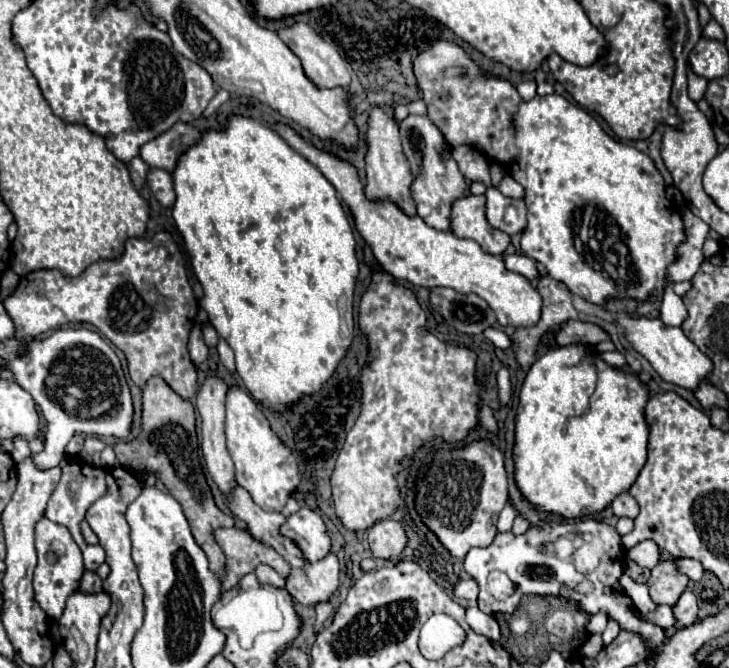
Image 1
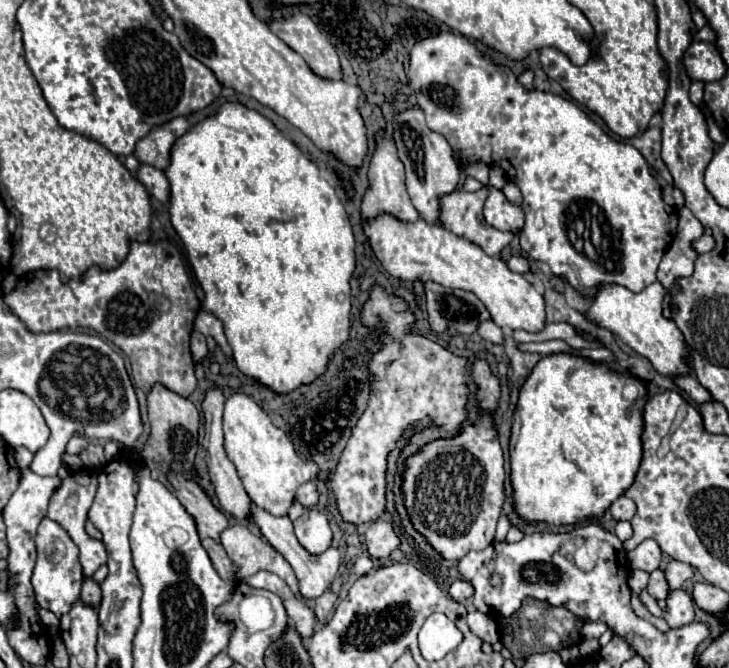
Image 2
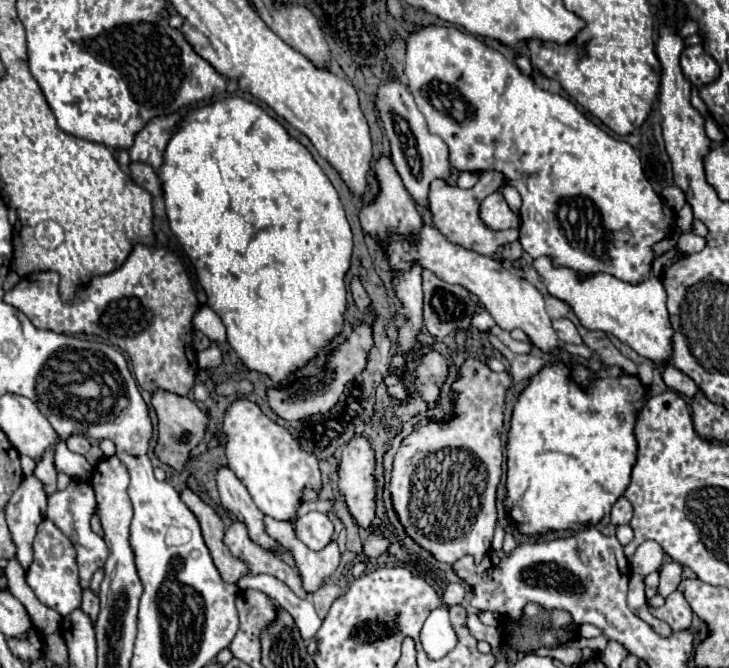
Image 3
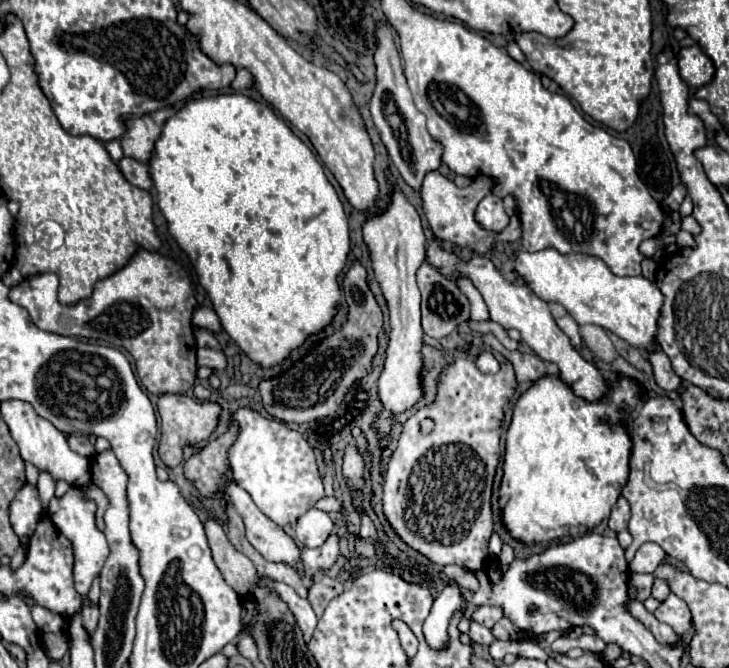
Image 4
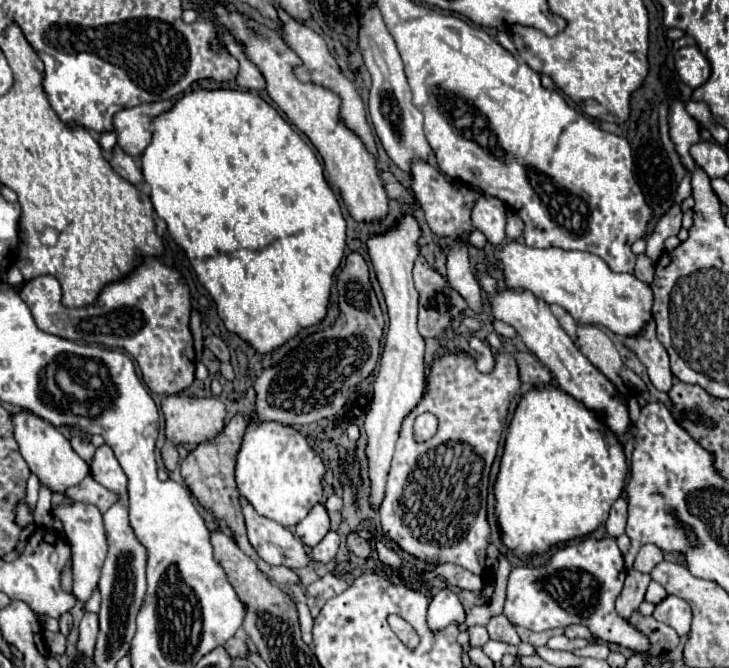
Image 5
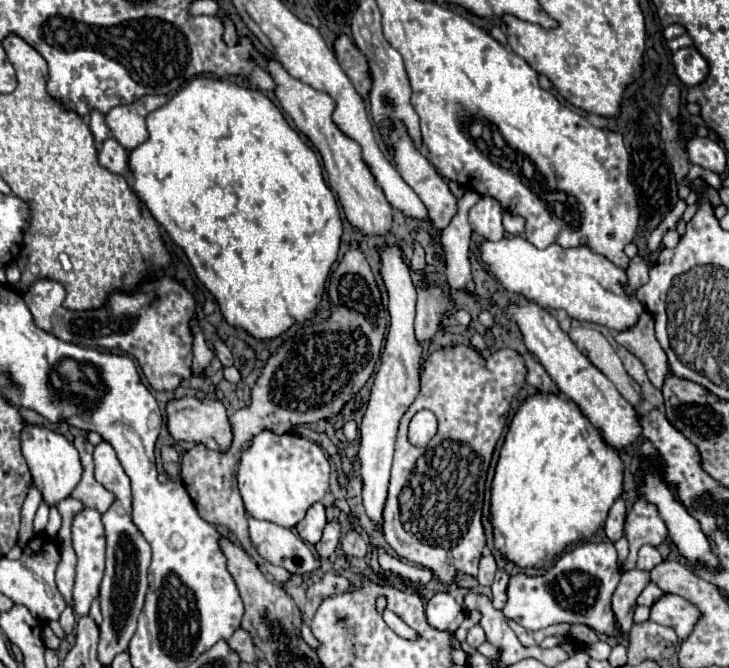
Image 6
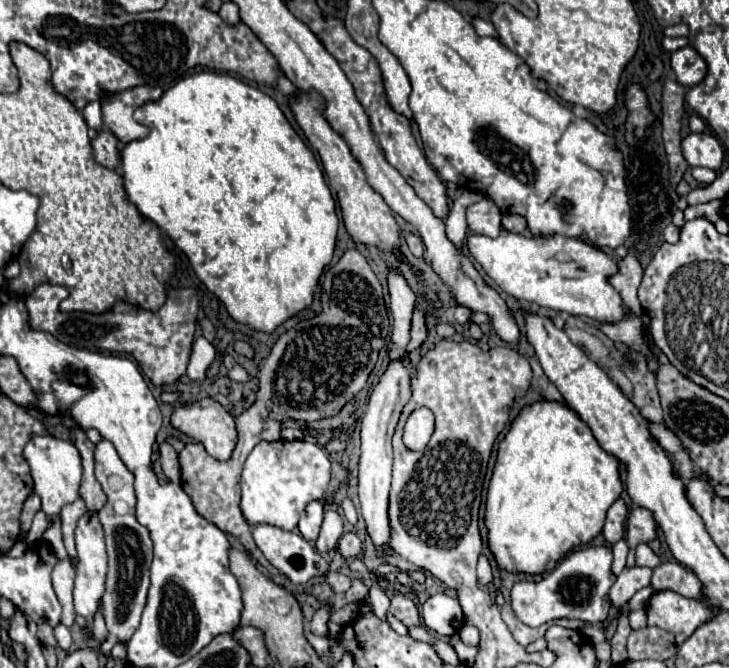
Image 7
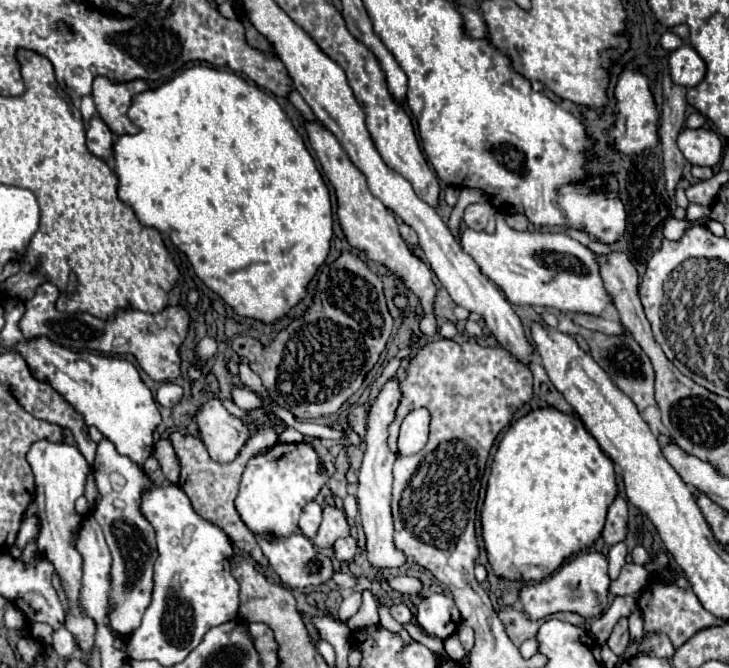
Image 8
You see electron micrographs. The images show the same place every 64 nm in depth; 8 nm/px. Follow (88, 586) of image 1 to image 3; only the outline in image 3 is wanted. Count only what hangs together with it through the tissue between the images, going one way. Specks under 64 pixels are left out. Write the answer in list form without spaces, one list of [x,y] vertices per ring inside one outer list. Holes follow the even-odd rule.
[[[84,590],[84,594],[82,594],[82,606],[80,606],[80,608],[82,608],[82,612],[88,614],[90,620],[94,622],[96,616],[98,616],[98,596],[92,594],[90,590]]]

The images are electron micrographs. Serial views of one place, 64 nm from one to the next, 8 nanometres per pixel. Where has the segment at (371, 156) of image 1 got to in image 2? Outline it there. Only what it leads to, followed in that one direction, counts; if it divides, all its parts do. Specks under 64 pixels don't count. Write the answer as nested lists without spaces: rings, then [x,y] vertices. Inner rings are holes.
[[[384,132],[378,136],[378,144],[376,144],[376,150],[374,150],[374,156],[370,162],[368,178],[370,178],[370,188],[368,188],[368,192],[362,200],[362,208],[360,208],[362,220],[370,222],[372,218],[376,218],[380,214],[390,214],[402,222],[416,222],[420,218],[406,192],[404,166],[400,164],[398,156],[396,156],[396,146],[392,144],[392,138],[388,138]]]

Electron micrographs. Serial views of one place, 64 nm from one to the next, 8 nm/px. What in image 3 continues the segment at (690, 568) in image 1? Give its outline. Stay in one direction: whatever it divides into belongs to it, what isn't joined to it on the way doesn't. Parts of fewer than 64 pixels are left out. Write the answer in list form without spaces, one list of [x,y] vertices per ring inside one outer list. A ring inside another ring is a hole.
[[[670,562],[670,564],[662,566],[660,582],[658,582],[658,594],[662,598],[666,598],[668,594],[672,594],[678,588],[680,580],[682,580],[682,572],[680,572],[680,566],[676,562]]]

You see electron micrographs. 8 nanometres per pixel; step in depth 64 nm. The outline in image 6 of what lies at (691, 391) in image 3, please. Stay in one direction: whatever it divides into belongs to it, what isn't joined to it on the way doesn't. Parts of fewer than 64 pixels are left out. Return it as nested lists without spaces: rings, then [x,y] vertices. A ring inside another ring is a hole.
[[[644,312],[638,322],[622,332],[614,334],[614,340],[622,344],[626,350],[630,350],[636,358],[642,360],[646,366],[648,378],[656,388],[662,388],[664,376],[668,374],[668,358],[664,356],[664,350],[660,348],[656,336],[654,336],[654,320]]]

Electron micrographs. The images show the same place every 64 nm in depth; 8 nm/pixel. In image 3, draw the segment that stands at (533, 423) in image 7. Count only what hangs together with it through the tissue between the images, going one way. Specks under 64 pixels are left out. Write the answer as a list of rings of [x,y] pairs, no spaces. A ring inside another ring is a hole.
[[[564,364],[546,366],[540,370],[524,392],[518,396],[512,412],[512,426],[506,444],[506,498],[508,518],[516,526],[516,532],[536,536],[556,530],[578,532],[586,526],[598,524],[612,508],[612,504],[624,494],[630,484],[630,472],[636,462],[636,438],[634,422],[636,414],[646,402],[646,390],[632,378],[626,382],[616,378],[592,380],[590,388],[582,390],[570,380],[570,372]],[[634,384],[636,392],[630,396],[628,388]]]

